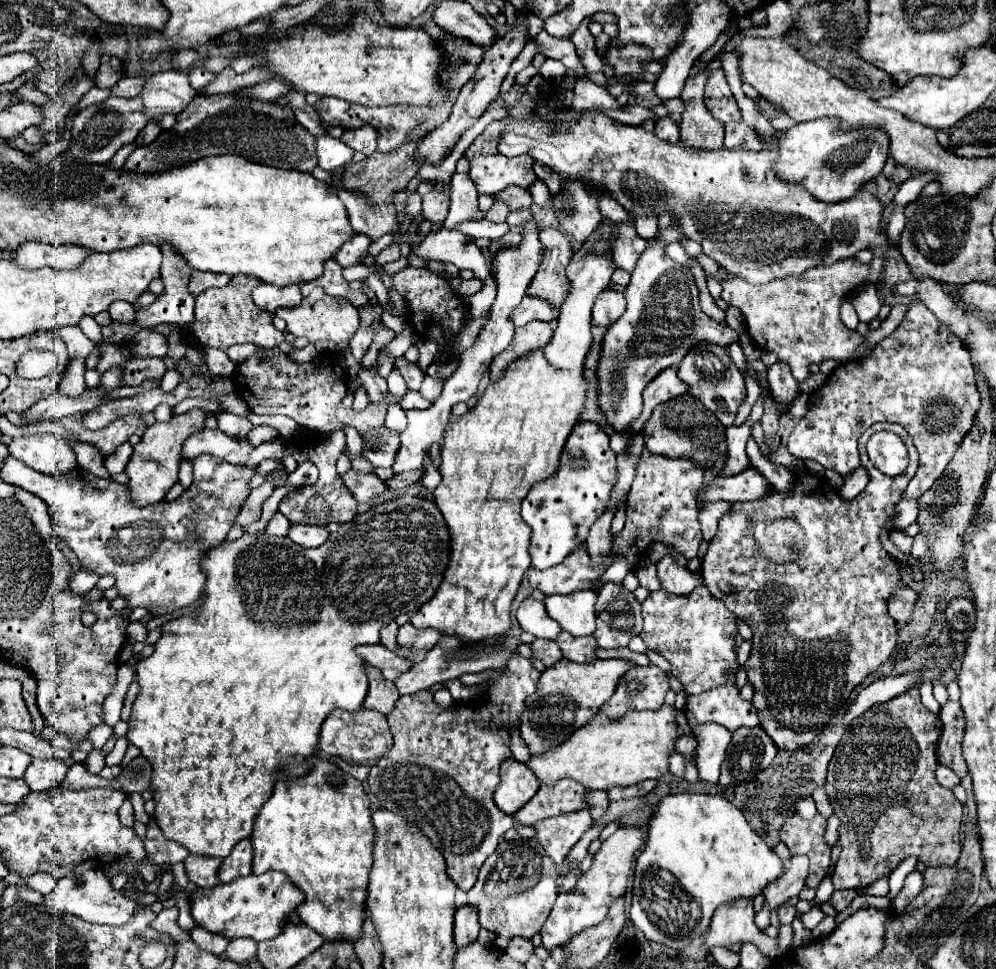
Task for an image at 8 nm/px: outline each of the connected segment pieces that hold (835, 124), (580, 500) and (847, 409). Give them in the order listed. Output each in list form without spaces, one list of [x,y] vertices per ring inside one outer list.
[[[818,118],[802,122],[790,130],[776,132],[776,146],[780,152],[776,174],[782,180],[802,182],[804,188],[822,202],[840,202],[852,198],[862,184],[876,178],[888,158],[888,136],[880,128],[862,128],[860,132],[840,132],[840,120]]]
[[[596,422],[576,424],[560,456],[558,472],[536,484],[528,498],[522,500],[522,518],[532,528],[530,556],[534,568],[544,570],[556,566],[566,558],[566,554],[584,544],[588,530],[604,512],[614,484],[616,454],[610,450],[608,434]]]
[[[914,300],[908,306],[908,312],[900,326],[882,342],[878,342],[868,356],[864,356],[862,360],[840,364],[830,374],[830,378],[810,394],[810,400],[812,404],[806,416],[790,434],[786,448],[796,458],[814,460],[842,476],[860,468],[856,444],[866,428],[870,428],[874,422],[898,422],[900,426],[904,426],[920,454],[920,464],[916,476],[910,480],[910,486],[904,490],[902,500],[918,500],[928,488],[932,488],[932,484],[944,474],[964,436],[972,430],[976,412],[980,410],[980,394],[976,388],[976,372],[972,368],[970,354],[966,352],[962,342],[952,336],[948,328],[944,328],[944,324],[938,322],[924,304],[920,304],[920,300]]]

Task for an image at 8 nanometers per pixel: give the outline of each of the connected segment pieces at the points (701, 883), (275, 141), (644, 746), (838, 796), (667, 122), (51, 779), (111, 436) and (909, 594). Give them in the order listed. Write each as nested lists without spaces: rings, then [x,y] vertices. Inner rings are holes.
[[[712,794],[666,796],[648,824],[648,840],[636,860],[630,920],[648,940],[680,950],[688,946],[688,940],[702,936],[708,930],[718,906],[734,904],[740,898],[752,900],[782,874],[782,858],[750,828],[744,814],[726,798]]]
[[[230,94],[196,96],[184,112],[180,112],[172,130],[164,130],[152,144],[138,146],[126,160],[124,172],[156,174],[186,166],[206,156],[238,154],[256,164],[292,168],[312,172],[316,166],[314,136],[296,122],[290,108],[272,102],[238,102]]]
[[[664,704],[658,712],[626,712],[620,720],[608,720],[608,716],[598,714],[586,724],[584,728],[578,728],[564,744],[558,744],[556,748],[532,756],[526,766],[536,774],[536,778],[542,784],[556,784],[556,780],[572,778],[586,786],[588,790],[608,790],[612,786],[632,786],[648,778],[662,778],[668,770],[668,754],[674,748],[676,740],[676,710]]]
[[[910,688],[898,698],[884,704],[874,704],[866,714],[860,714],[850,724],[828,766],[826,794],[834,814],[840,818],[840,856],[834,870],[834,888],[866,888],[880,878],[888,878],[902,856],[918,856],[922,864],[952,866],[956,864],[962,844],[960,826],[964,806],[956,800],[952,790],[942,788],[934,780],[938,768],[936,742],[940,738],[940,720],[930,714],[920,702],[918,690]]]
[[[664,116],[664,118],[658,118],[656,120],[656,136],[662,138],[662,140],[668,140],[668,142],[678,142],[678,124],[670,118],[670,116]]]
[[[46,758],[46,760],[32,760],[28,766],[24,780],[30,786],[30,790],[50,790],[56,788],[68,772],[68,766],[58,758]]]
[[[124,416],[116,422],[112,422],[110,426],[102,428],[102,430],[96,430],[96,432],[90,432],[90,430],[84,430],[80,432],[80,440],[86,442],[86,444],[92,444],[100,450],[100,454],[106,458],[110,456],[120,444],[128,442],[128,438],[136,432],[136,426],[138,426],[140,418],[138,416]]]
[[[898,586],[896,592],[888,598],[888,612],[890,612],[890,616],[896,622],[900,622],[900,624],[908,622],[916,598],[918,598],[918,594],[910,586]]]

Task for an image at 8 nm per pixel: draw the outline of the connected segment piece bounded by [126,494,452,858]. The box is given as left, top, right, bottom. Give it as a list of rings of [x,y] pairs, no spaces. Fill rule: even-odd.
[[[410,494],[394,496],[394,498],[390,498],[390,500],[380,502],[380,504],[374,506],[372,510],[358,514],[354,520],[340,524],[340,528],[338,528],[336,532],[332,532],[332,534],[328,536],[328,540],[326,540],[320,548],[306,548],[306,550],[304,550],[304,548],[294,546],[288,538],[280,540],[280,538],[276,538],[276,536],[268,536],[266,532],[262,532],[262,534],[246,534],[246,538],[238,538],[238,540],[234,540],[234,542],[222,542],[222,544],[218,544],[216,548],[210,548],[208,552],[202,554],[200,568],[202,568],[202,572],[204,572],[204,576],[206,576],[208,580],[206,580],[206,584],[204,584],[204,590],[202,590],[200,600],[196,602],[196,608],[194,608],[192,612],[180,616],[180,618],[174,618],[174,620],[166,622],[166,624],[162,626],[162,636],[160,636],[160,640],[158,640],[156,646],[154,646],[154,654],[152,654],[150,658],[146,658],[146,660],[140,660],[138,666],[136,666],[136,680],[138,680],[138,684],[140,684],[140,690],[138,690],[138,696],[136,696],[134,704],[132,704],[132,714],[130,714],[130,720],[128,720],[128,726],[130,726],[130,728],[128,728],[128,734],[126,734],[128,742],[134,744],[134,746],[138,746],[138,748],[142,750],[142,756],[152,764],[152,786],[150,786],[150,790],[152,790],[154,800],[156,800],[154,818],[156,818],[156,822],[158,822],[158,826],[160,826],[160,830],[164,832],[166,838],[176,840],[178,844],[182,844],[184,848],[188,848],[190,854],[226,858],[226,856],[232,852],[232,848],[234,848],[240,840],[250,838],[254,820],[256,820],[256,816],[258,816],[262,804],[272,796],[274,784],[276,784],[278,780],[286,780],[288,776],[290,776],[290,778],[292,778],[292,776],[298,778],[298,776],[304,776],[304,774],[308,772],[308,766],[310,766],[310,764],[306,764],[306,760],[308,760],[312,754],[318,752],[318,732],[320,732],[320,726],[322,726],[322,722],[326,720],[326,716],[328,716],[334,708],[348,710],[348,712],[358,712],[358,710],[362,708],[364,696],[368,694],[368,676],[366,676],[366,662],[360,660],[360,656],[356,654],[356,648],[362,646],[362,644],[380,644],[380,628],[382,628],[384,624],[388,624],[390,620],[394,620],[394,618],[396,618],[398,614],[402,614],[402,612],[418,610],[422,604],[426,604],[426,602],[438,592],[438,588],[440,588],[440,584],[442,584],[442,580],[444,580],[444,572],[446,572],[448,560],[450,560],[450,546],[452,546],[450,542],[452,542],[452,538],[450,538],[448,526],[444,524],[442,512],[440,512],[434,504],[436,504],[436,502],[434,502],[432,498],[420,498],[420,496],[410,496]]]

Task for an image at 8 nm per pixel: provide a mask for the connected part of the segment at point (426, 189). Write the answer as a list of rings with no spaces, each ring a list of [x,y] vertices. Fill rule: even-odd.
[[[430,182],[420,184],[418,192],[422,194],[424,202],[422,202],[422,216],[424,220],[428,220],[430,224],[444,224],[446,216],[448,216],[448,194],[450,194],[450,186],[446,184],[444,192],[438,192]]]

